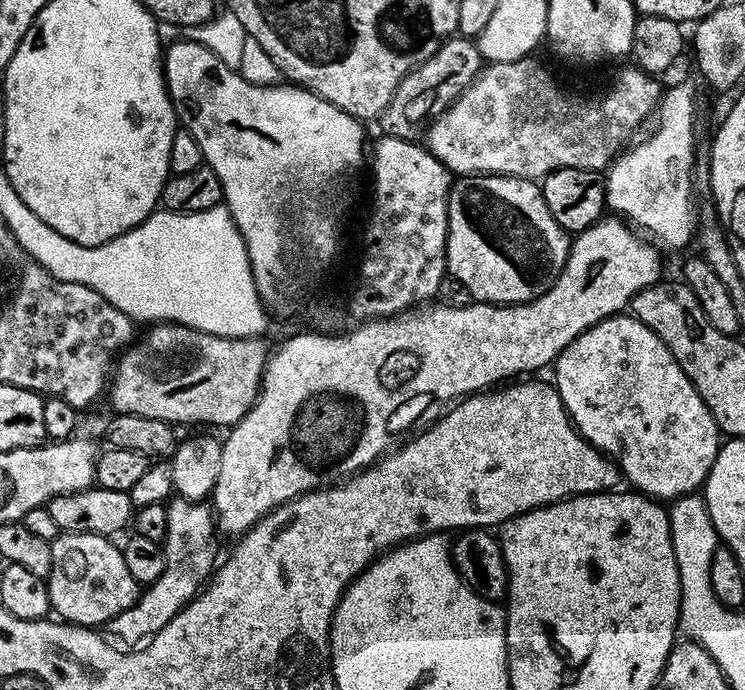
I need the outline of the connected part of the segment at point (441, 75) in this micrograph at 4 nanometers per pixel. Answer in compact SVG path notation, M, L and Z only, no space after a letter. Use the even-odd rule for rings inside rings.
M457 34L445 40L429 60L402 78L398 90L394 90L394 98L390 98L386 110L382 110L378 118L379 131L386 136L419 141L429 121L441 116L471 86L481 71L480 52L471 39Z

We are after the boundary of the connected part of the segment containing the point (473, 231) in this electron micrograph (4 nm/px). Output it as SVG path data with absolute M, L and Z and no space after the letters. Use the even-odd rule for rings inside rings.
M477 174L475 176L462 176L453 179L451 188L448 189L448 237L446 238L446 262L448 263L447 275L452 276L469 292L471 299L485 304L525 304L550 290L562 274L564 263L568 257L570 247L569 233L564 231L558 222L554 222L554 214L546 207L546 198L542 194L540 184L535 180L523 180L521 176L497 176L495 174Z

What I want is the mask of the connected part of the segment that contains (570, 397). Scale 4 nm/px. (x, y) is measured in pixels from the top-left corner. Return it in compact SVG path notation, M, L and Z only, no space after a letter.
M631 314L607 316L602 322L590 326L582 334L578 334L578 338L574 338L574 342L570 342L570 346L566 346L566 350L562 350L556 357L555 368L554 387L566 406L568 417L572 419L573 426L579 430L581 436L585 436L596 449L603 452L609 460L613 460L620 467L621 477L627 483L629 480L632 483L629 485L635 491L657 502L671 502L680 496L686 496L703 489L704 480L714 466L714 458L720 453L722 433L720 427L714 422L714 414L710 414L706 402L702 402L702 398L698 394L698 390L694 390L690 378L686 378L686 374L682 374L682 366L678 366L674 354L670 354L670 350L666 350L666 342L662 342L662 338L658 338L658 334L654 334L654 330L650 330L650 326L646 326L637 316Z

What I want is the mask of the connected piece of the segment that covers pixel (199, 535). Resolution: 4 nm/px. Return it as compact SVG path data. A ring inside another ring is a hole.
M172 498L166 504L166 532L162 541L164 549L164 569L154 583L141 591L140 599L130 606L130 610L122 610L122 614L109 620L106 632L124 646L140 646L152 639L170 618L174 618L196 597L196 593L204 587L217 567L216 536L218 529L213 509L207 503L194 500Z

